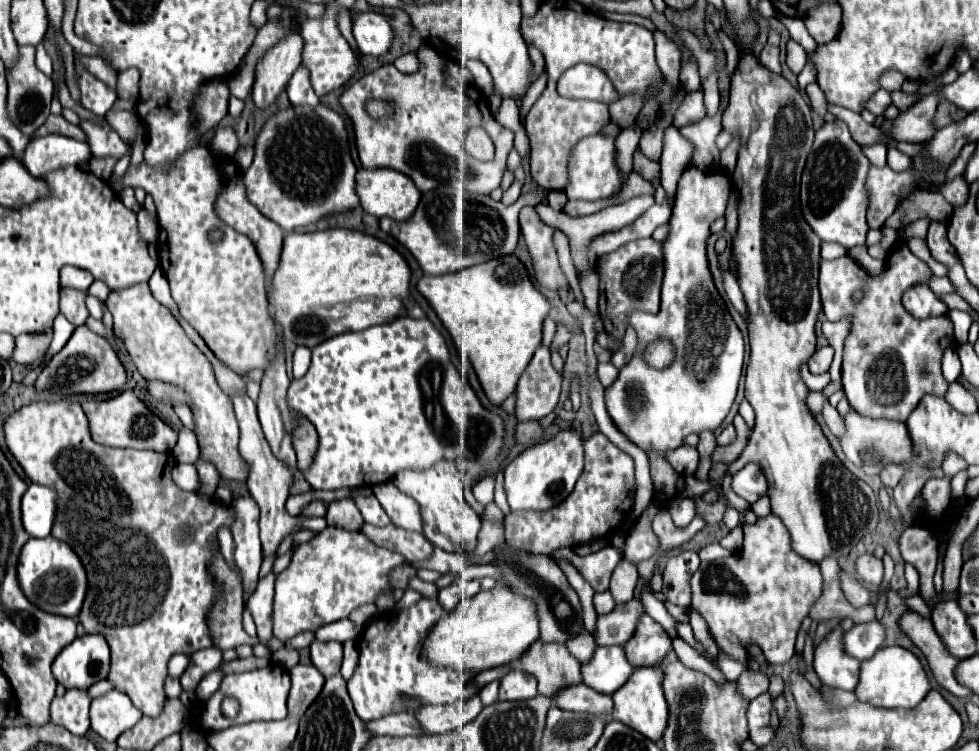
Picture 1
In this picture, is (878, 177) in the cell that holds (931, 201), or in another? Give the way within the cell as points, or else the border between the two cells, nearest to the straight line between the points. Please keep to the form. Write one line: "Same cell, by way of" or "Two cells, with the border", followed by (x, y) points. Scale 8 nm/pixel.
Two cells, with the border (885, 225), (889, 216), (892, 216), (893, 212), (897, 209), (899, 202), (910, 194), (912, 187), (917, 186)

